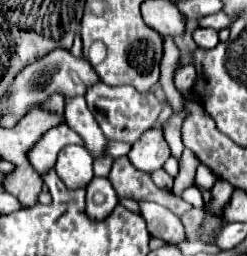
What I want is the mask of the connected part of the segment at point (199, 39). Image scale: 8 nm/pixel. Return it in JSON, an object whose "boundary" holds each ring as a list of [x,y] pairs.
{"boundary":[[[195,29],[193,31],[193,41],[201,49],[213,49],[219,43],[219,37],[217,37],[217,31],[213,31],[213,29]]]}

